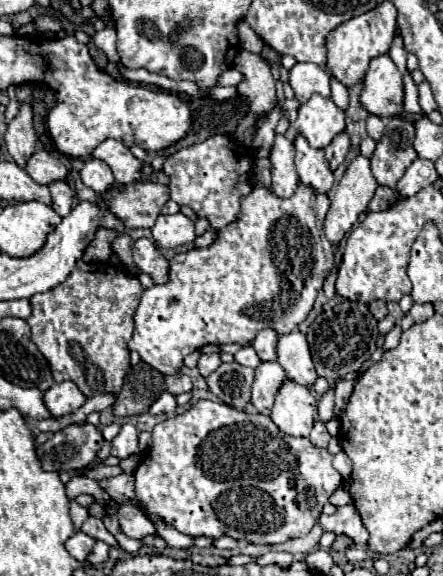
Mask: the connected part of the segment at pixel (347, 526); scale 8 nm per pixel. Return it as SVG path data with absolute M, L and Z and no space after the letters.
M338 508L338 512L334 516L326 516L322 514L318 518L318 524L322 526L322 530L326 532L338 532L338 534L346 534L350 536L356 544L366 544L368 542L368 530L364 528L360 514L356 512L356 508Z

